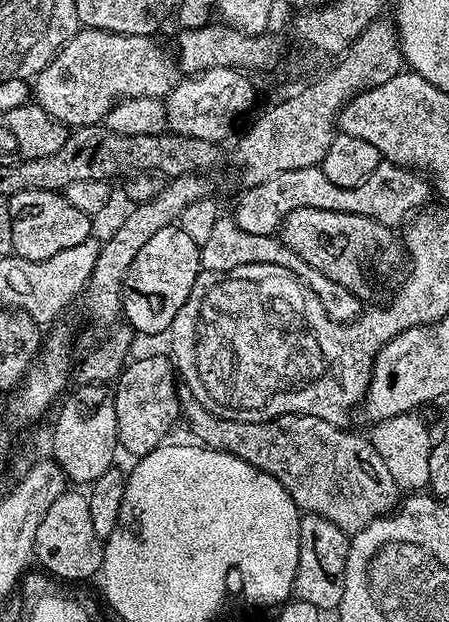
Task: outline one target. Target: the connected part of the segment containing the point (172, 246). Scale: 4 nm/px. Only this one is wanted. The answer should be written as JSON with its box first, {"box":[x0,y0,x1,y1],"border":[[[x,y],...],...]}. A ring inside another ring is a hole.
{"box":[122,224,200,336],"border":[[[178,224],[156,230],[156,234],[144,242],[140,254],[136,254],[136,262],[132,262],[122,283],[122,316],[125,323],[138,334],[143,332],[146,336],[154,336],[157,332],[165,333],[180,306],[184,306],[199,271],[200,245],[192,242]]]}

